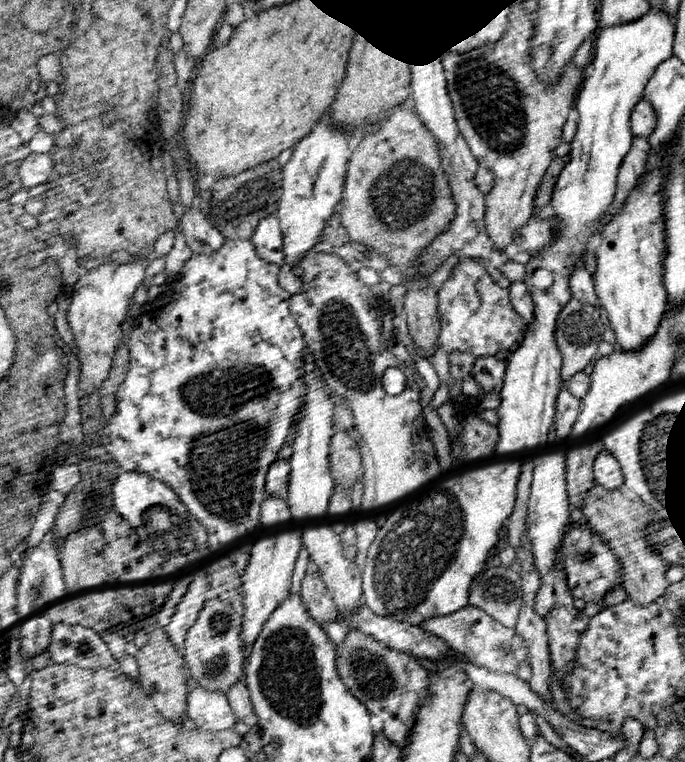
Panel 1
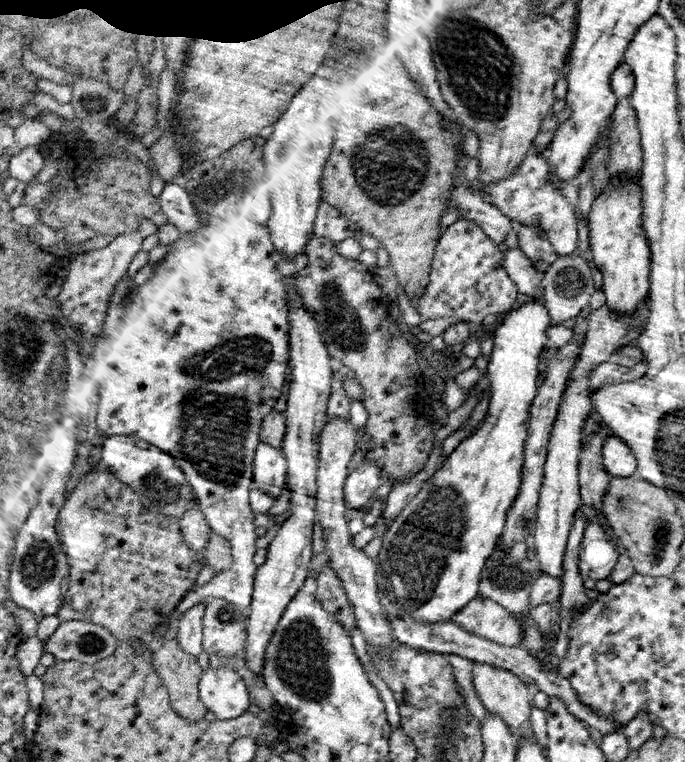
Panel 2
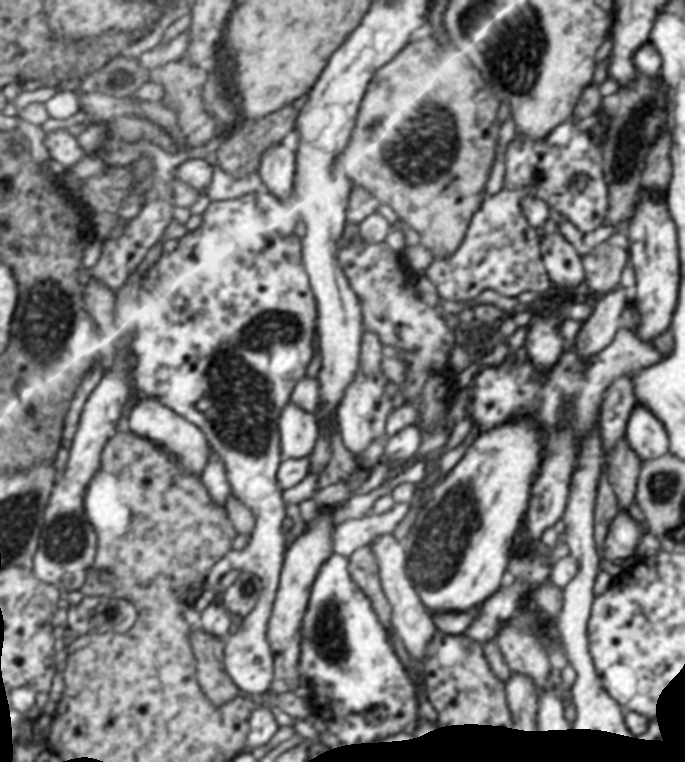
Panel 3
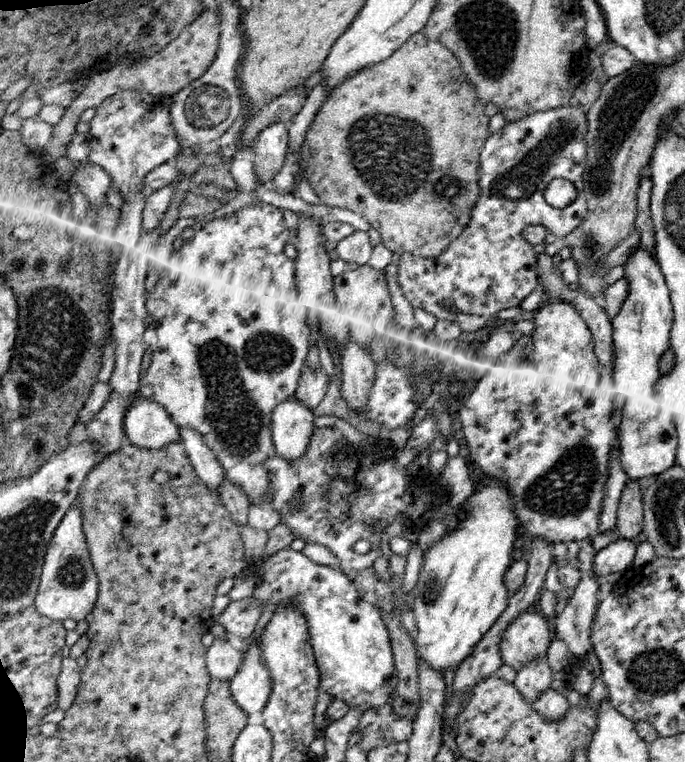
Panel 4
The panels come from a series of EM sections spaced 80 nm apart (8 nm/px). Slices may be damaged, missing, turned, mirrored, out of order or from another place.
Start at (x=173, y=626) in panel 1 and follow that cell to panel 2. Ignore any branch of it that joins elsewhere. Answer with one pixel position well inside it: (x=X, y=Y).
(x=189, y=627)

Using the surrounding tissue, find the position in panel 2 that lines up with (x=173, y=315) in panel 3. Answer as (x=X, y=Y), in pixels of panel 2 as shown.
(x=141, y=340)

